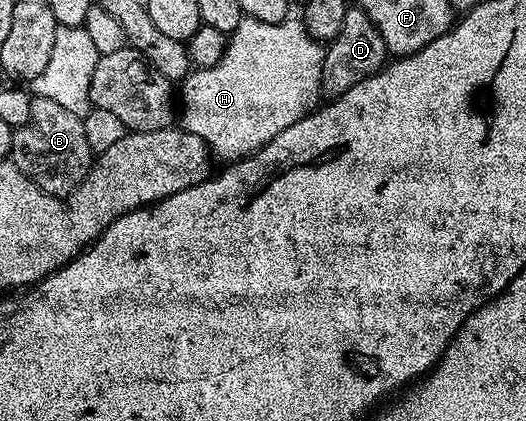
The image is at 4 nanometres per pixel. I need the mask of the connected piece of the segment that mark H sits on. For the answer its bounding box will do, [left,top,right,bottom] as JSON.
[180,16,325,163]

